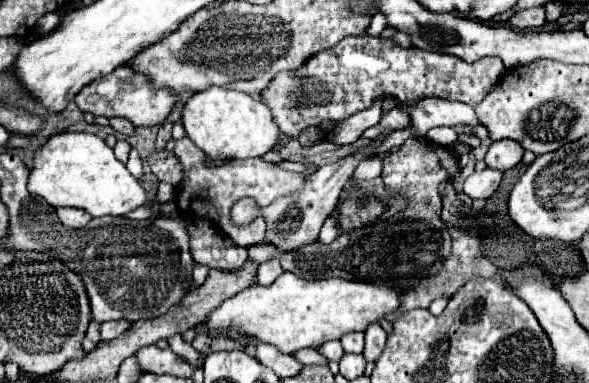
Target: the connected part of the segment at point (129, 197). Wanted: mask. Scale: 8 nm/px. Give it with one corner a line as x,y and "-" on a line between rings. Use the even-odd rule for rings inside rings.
61,131
51,135
37,151
29,173
29,191
43,197
51,207
79,207
93,217
125,215
145,203
141,183
113,155
105,141
91,133

